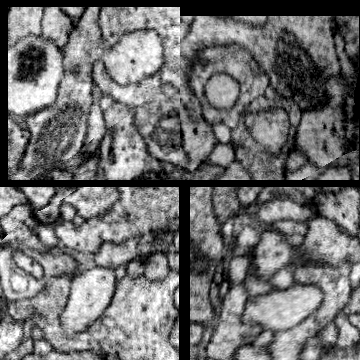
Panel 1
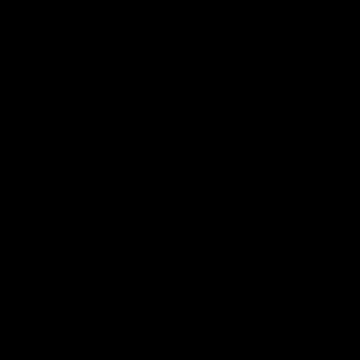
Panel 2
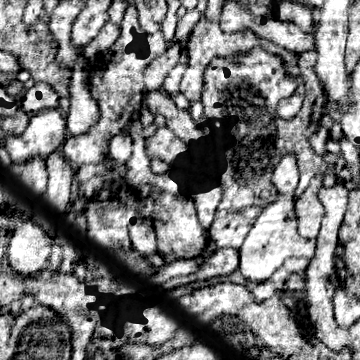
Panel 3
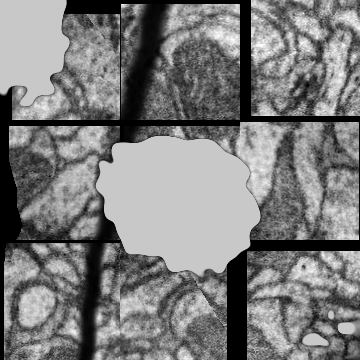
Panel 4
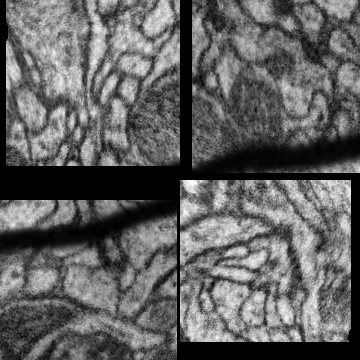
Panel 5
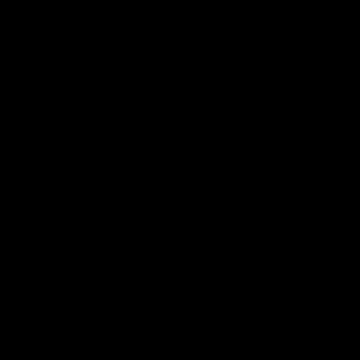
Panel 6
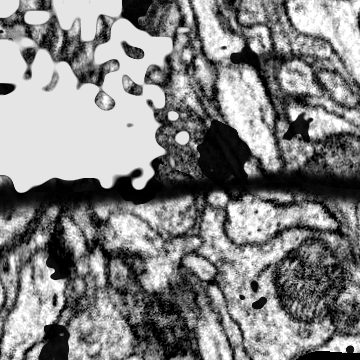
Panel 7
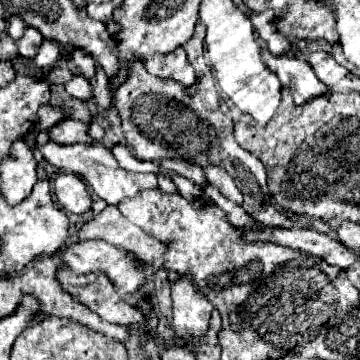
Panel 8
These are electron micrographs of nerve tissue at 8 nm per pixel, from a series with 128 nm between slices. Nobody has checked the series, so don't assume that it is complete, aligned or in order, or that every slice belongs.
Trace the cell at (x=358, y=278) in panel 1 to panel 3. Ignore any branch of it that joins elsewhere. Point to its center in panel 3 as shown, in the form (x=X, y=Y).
(x=169, y=27)

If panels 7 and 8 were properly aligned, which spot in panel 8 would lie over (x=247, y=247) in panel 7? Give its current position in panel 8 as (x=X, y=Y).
(x=238, y=267)

